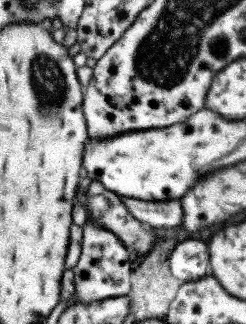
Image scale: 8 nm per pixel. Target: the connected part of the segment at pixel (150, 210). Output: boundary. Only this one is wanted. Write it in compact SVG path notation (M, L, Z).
M121 196L126 209L138 220L158 229L181 225L184 217L180 199L172 201L142 201L133 197Z

